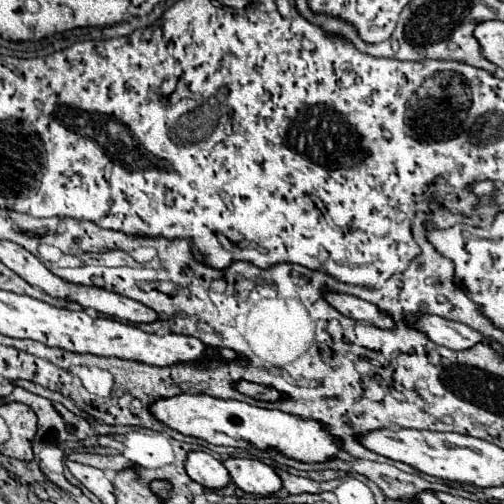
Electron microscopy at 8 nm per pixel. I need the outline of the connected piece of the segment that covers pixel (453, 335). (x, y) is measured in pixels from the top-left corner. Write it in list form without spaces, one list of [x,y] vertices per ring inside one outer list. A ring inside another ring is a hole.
[[[418,315],[418,319],[412,321],[410,327],[424,331],[434,343],[444,345],[444,347],[454,349],[454,351],[472,349],[474,345],[484,341],[482,333],[478,333],[476,329],[472,329],[464,323],[436,317],[436,315]]]

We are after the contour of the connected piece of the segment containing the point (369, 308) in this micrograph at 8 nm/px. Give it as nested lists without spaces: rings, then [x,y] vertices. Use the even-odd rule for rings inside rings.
[[[324,293],[324,299],[336,309],[340,311],[342,315],[346,317],[352,317],[356,321],[364,321],[364,323],[370,323],[378,329],[394,329],[396,323],[394,319],[380,311],[374,303],[368,303],[368,301],[362,301],[358,297],[352,297],[352,295],[338,295],[338,293]]]

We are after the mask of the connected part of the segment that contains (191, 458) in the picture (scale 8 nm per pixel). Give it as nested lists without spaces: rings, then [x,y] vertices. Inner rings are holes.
[[[190,451],[184,467],[188,477],[206,489],[224,489],[230,481],[228,469],[204,451]]]

